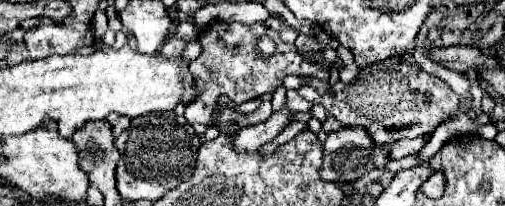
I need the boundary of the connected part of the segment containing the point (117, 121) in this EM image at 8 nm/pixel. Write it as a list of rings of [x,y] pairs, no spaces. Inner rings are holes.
[[[112,112],[108,118],[106,118],[110,124],[112,124],[112,130],[114,130],[114,136],[118,136],[120,132],[124,132],[130,124],[130,118],[128,116],[118,116],[116,112]]]

